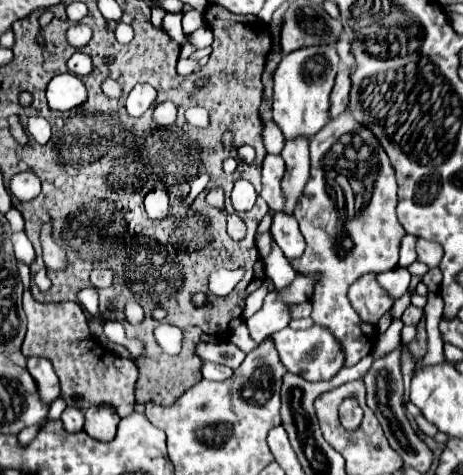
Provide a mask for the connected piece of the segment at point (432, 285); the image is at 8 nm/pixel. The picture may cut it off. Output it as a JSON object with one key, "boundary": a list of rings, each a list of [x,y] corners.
{"boundary":[[[435,267],[435,269],[429,269],[429,273],[421,279],[429,291],[437,291],[439,285],[441,285],[441,271]]]}

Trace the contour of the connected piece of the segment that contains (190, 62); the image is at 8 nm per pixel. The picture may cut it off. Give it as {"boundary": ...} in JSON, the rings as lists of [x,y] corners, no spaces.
{"boundary":[[[191,57],[179,59],[179,63],[177,63],[177,73],[179,73],[179,75],[191,75],[191,73],[197,71],[197,69],[199,69],[199,63],[197,63],[195,59],[191,59]]]}

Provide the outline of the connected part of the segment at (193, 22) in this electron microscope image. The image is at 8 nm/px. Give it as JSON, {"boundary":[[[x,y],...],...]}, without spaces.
{"boundary":[[[191,9],[187,13],[183,13],[183,31],[185,33],[193,33],[197,27],[201,27],[203,21],[203,13],[197,15],[197,9]]]}

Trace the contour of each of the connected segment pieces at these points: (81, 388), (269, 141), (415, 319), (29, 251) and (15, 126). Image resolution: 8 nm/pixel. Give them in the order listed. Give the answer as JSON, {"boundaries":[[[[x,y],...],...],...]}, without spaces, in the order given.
{"boundaries":[[[[25,291],[23,309],[29,321],[23,353],[25,357],[49,357],[53,361],[67,405],[83,411],[93,405],[113,405],[119,417],[133,413],[133,389],[139,377],[137,365],[133,359],[119,357],[95,341],[79,303],[39,303],[33,299],[31,291]]],[[[265,119],[263,141],[265,141],[265,147],[267,147],[269,153],[273,153],[273,155],[279,155],[279,153],[281,153],[281,149],[283,149],[283,133],[281,133],[281,129],[279,129],[273,121],[269,121],[269,119]]],[[[409,305],[409,307],[405,309],[405,313],[403,313],[401,321],[403,321],[405,325],[417,325],[417,323],[421,321],[421,317],[423,317],[423,311],[421,311],[421,309],[417,309],[415,305]]],[[[24,231],[21,233],[13,233],[13,249],[15,249],[15,257],[25,263],[25,265],[31,265],[35,261],[35,251],[33,251],[33,245],[31,241],[27,239]]],[[[11,116],[9,119],[11,133],[14,139],[20,144],[25,145],[28,141],[28,137],[25,134],[22,125],[20,124],[20,119],[18,116]]]]}

